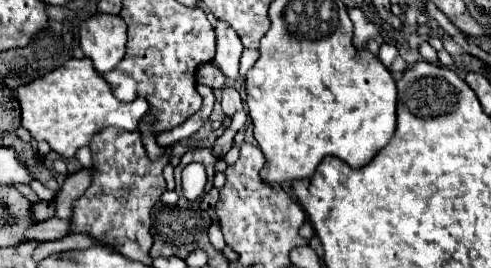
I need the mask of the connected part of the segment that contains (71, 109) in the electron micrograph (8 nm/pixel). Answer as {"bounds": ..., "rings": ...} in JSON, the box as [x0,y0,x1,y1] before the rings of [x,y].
{"bounds":[17,59,149,159],"rings":[[[69,59],[55,71],[21,85],[17,89],[17,99],[21,105],[21,125],[37,141],[47,141],[53,151],[61,157],[71,159],[81,147],[87,147],[91,137],[105,127],[119,127],[125,131],[135,131],[139,119],[149,111],[149,103],[143,97],[135,101],[119,101],[109,83],[95,73],[89,59]]]}

